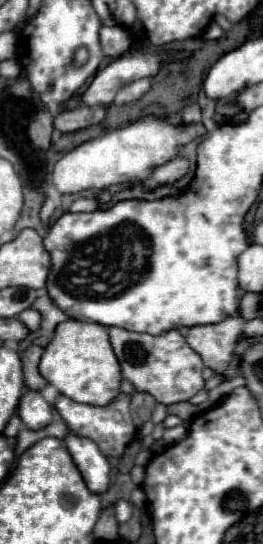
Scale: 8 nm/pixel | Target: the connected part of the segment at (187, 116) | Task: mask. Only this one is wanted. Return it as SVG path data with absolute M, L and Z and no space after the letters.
M198 103L186 105L186 107L182 109L182 113L184 113L184 117L182 117L184 123L198 123L198 121L202 119L202 109L200 109Z

